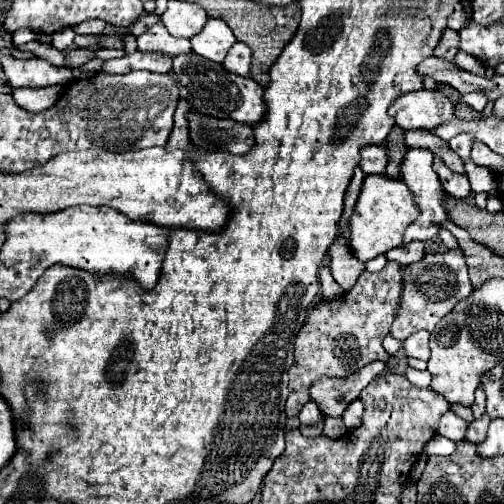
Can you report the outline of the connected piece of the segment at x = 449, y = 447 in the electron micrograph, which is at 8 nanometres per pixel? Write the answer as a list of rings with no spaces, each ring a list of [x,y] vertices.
[[[436,435],[432,441],[426,443],[424,447],[424,455],[452,455],[456,451],[456,443],[442,437],[442,435]]]

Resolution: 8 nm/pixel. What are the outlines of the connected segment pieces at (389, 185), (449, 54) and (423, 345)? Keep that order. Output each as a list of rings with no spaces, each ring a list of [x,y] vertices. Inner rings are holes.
[[[366,175],[354,213],[350,217],[350,231],[346,233],[352,255],[366,263],[398,247],[404,229],[408,227],[408,223],[412,223],[412,219],[416,219],[416,215],[418,211],[414,207],[412,193],[408,191],[404,181],[396,181],[386,175]]]
[[[444,29],[442,39],[440,39],[440,43],[436,45],[436,49],[434,49],[432,55],[434,55],[434,57],[442,57],[442,59],[446,59],[446,61],[452,61],[452,59],[456,57],[456,53],[458,53],[458,33]]]
[[[418,331],[414,335],[410,335],[406,341],[404,341],[404,351],[408,357],[416,357],[416,359],[428,359],[430,351],[428,351],[428,339],[430,339],[430,333],[428,331]]]

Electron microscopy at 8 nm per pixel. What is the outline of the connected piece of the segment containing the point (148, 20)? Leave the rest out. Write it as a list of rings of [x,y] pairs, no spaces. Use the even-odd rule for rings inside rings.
[[[144,15],[144,17],[140,17],[140,19],[136,19],[136,21],[132,23],[130,33],[132,33],[134,37],[138,37],[138,35],[142,35],[148,27],[152,27],[152,23],[158,23],[158,21],[160,21],[158,15]]]

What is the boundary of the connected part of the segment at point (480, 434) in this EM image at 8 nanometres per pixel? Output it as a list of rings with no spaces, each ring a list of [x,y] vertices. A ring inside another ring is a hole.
[[[484,413],[480,419],[476,419],[474,423],[470,423],[470,425],[468,425],[466,439],[468,439],[470,443],[482,443],[482,441],[486,439],[488,425],[490,425],[490,417]]]

